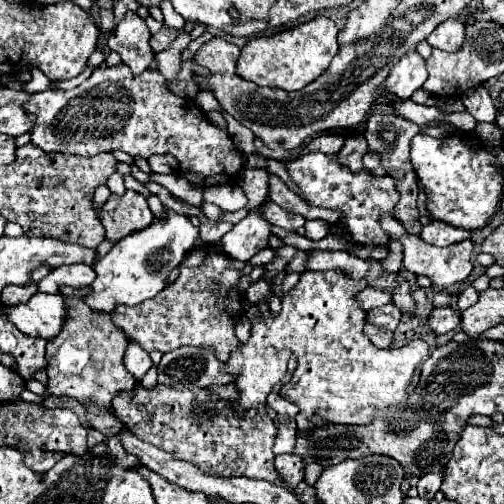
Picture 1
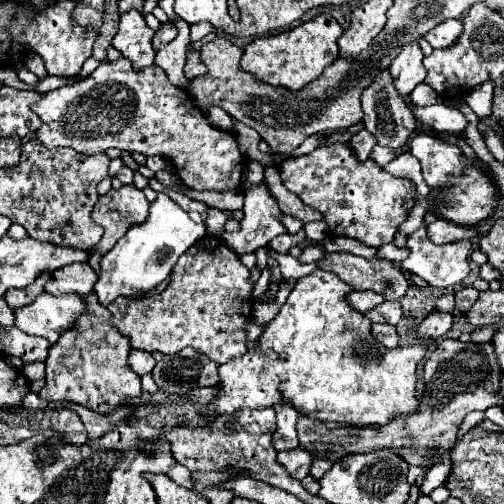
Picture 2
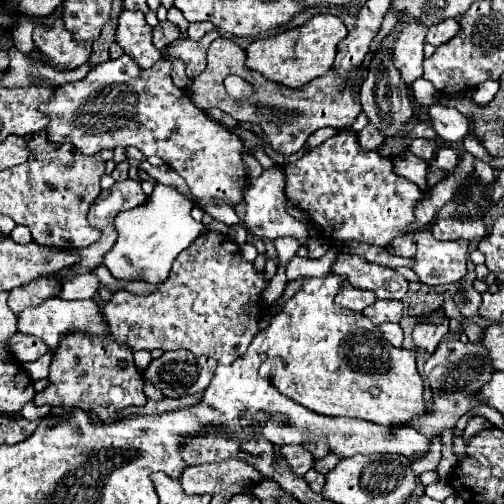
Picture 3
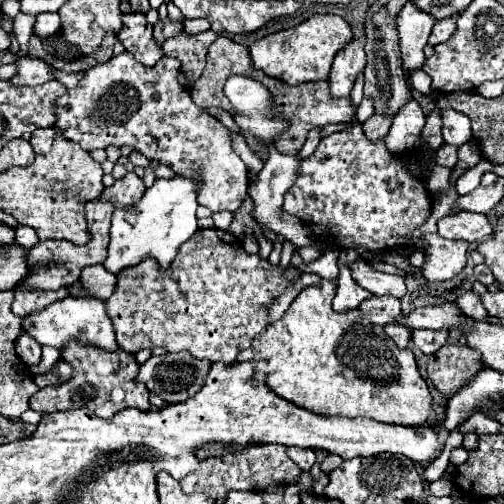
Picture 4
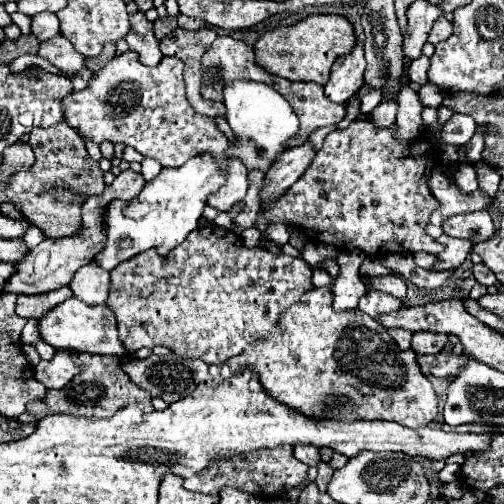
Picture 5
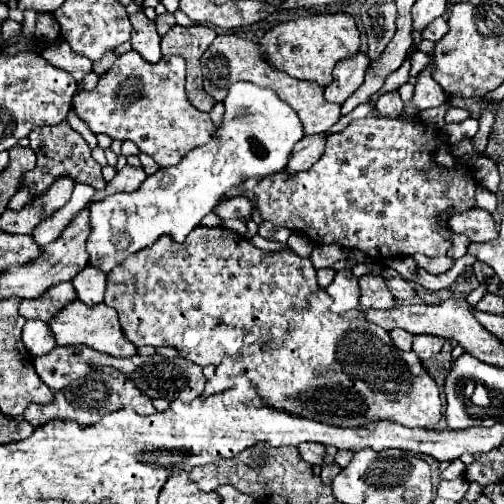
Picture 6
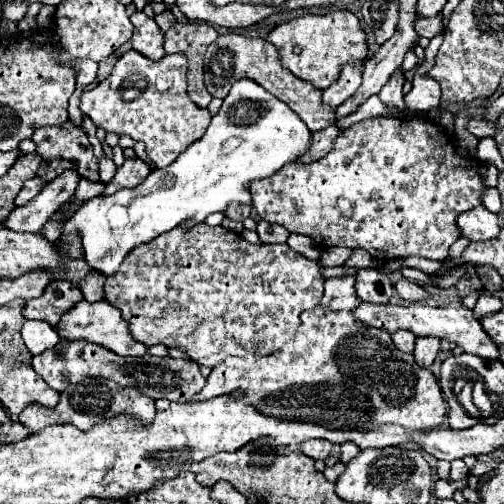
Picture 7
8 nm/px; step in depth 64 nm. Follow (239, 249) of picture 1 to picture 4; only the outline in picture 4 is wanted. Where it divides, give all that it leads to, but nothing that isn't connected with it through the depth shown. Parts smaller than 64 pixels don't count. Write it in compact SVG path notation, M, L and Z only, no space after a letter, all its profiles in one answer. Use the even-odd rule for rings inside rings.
M270 148L270 158L264 164L262 172L256 176L256 180L252 180L248 184L248 196L254 202L254 210L252 210L252 218L258 222L258 226L262 226L268 232L274 232L290 242L294 242L298 248L300 246L308 246L312 240L308 236L308 228L304 222L300 222L296 216L288 216L282 210L284 204L284 194L288 192L288 188L292 186L292 180L296 180L296 168L300 164L298 156L284 156L280 152L276 152L276 148Z

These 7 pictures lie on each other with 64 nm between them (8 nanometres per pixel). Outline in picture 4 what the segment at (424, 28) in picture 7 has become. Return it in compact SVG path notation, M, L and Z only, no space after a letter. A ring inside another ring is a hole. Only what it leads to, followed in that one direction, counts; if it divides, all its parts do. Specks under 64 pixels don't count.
M444 18L444 20L438 20L432 28L432 34L430 34L430 40L428 44L436 46L436 44L442 44L446 42L452 34L456 32L456 22L452 18Z

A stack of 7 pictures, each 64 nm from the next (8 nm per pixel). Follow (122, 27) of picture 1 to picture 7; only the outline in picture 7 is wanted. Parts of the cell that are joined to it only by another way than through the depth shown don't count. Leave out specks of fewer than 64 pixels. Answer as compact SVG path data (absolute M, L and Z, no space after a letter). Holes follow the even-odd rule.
M134 12L130 16L130 20L134 24L132 48L150 60L160 60L166 52L162 48L164 34L156 26L156 22L152 18L148 18L144 12Z

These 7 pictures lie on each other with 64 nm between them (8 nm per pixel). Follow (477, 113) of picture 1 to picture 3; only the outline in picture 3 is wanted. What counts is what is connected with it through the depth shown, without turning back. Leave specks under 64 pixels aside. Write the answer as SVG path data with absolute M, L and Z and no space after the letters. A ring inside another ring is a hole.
M484 82L484 84L480 84L480 86L470 94L470 98L474 100L476 106L488 106L490 100L496 96L498 88L500 88L498 82Z

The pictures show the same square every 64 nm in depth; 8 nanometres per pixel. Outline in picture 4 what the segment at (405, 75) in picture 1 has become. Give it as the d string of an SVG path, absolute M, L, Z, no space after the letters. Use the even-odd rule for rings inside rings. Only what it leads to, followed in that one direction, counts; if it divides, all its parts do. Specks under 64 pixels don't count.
M406 4L398 14L398 40L400 40L400 58L402 68L406 74L420 70L426 62L422 52L424 44L428 42L430 30L434 26L432 16L414 8L414 4Z

